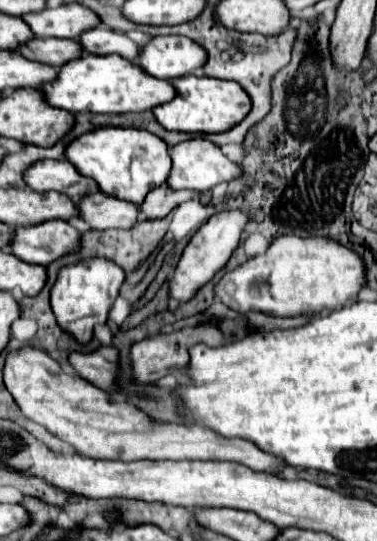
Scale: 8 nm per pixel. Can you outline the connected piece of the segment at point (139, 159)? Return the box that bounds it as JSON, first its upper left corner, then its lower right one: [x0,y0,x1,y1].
[65,126,171,204]

